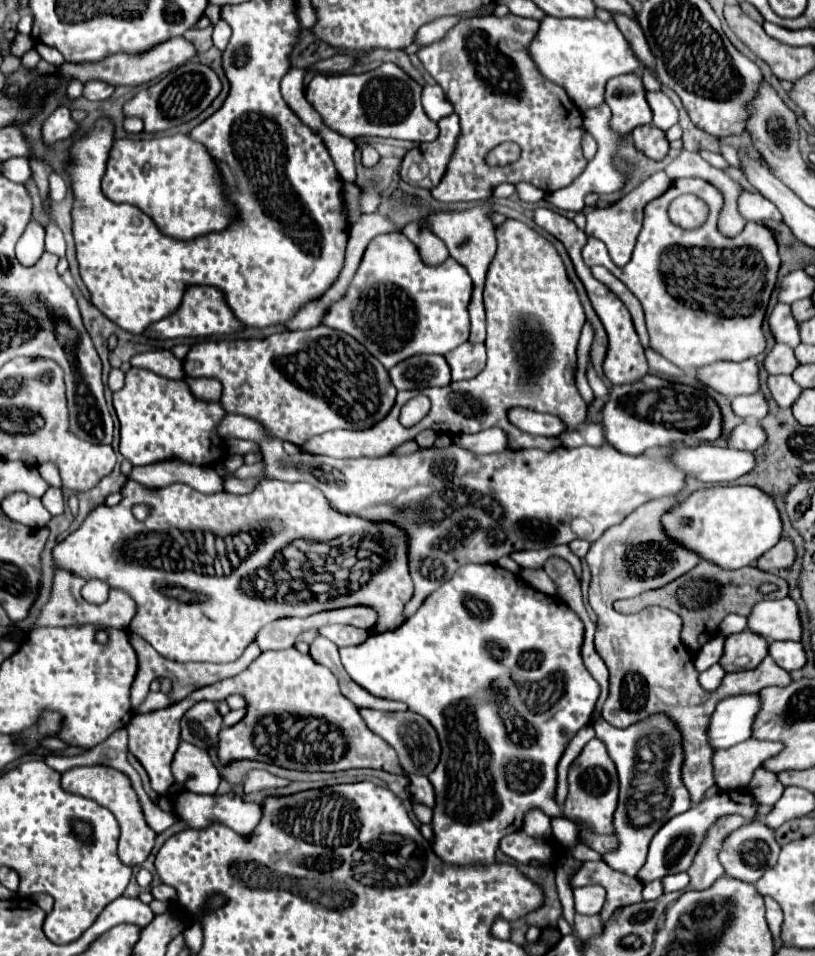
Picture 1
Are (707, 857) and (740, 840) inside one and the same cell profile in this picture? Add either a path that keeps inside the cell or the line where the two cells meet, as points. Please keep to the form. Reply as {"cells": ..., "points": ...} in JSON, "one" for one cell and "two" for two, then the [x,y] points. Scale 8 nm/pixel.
{"cells":"two","points":[[726,876],[725,868],[719,861],[722,844],[731,833],[734,833],[738,828],[744,827],[746,822]]}

